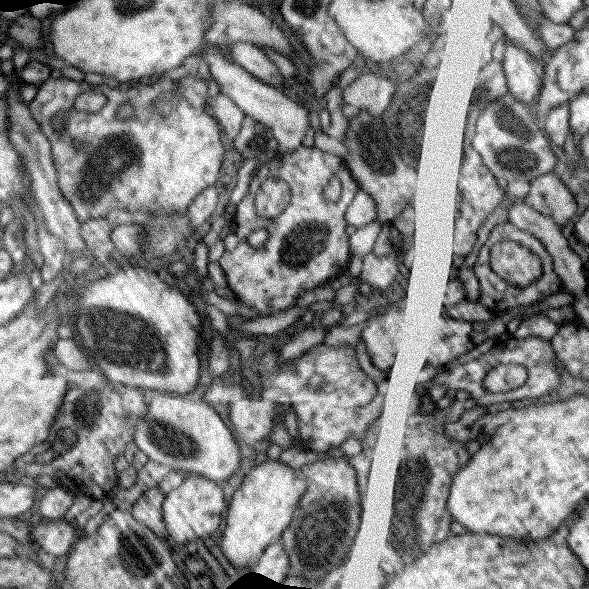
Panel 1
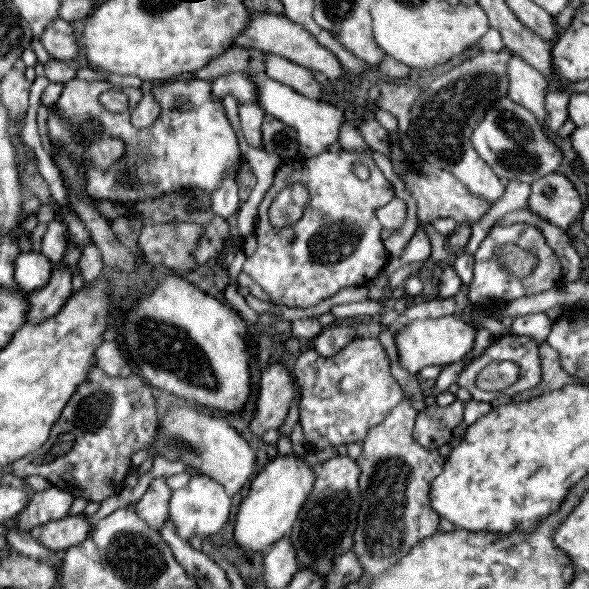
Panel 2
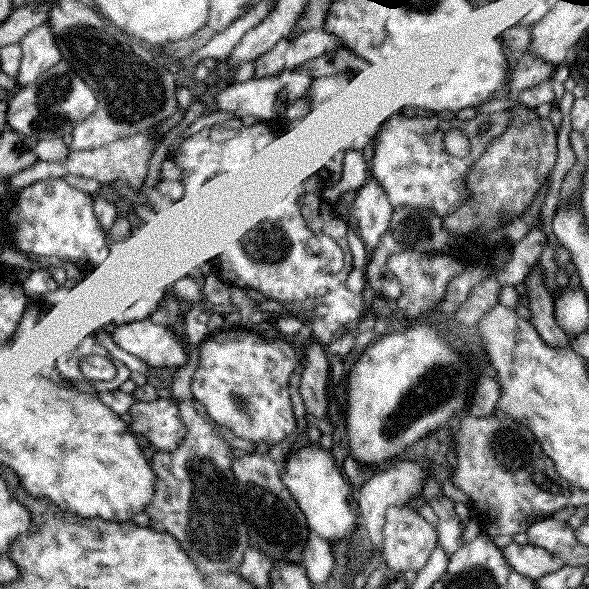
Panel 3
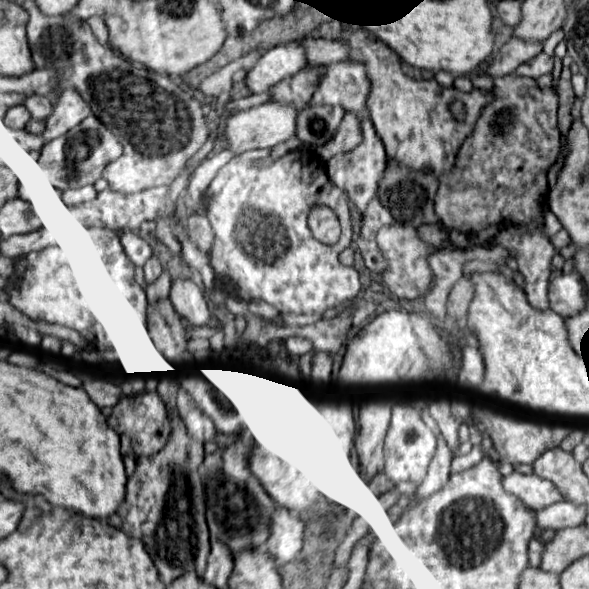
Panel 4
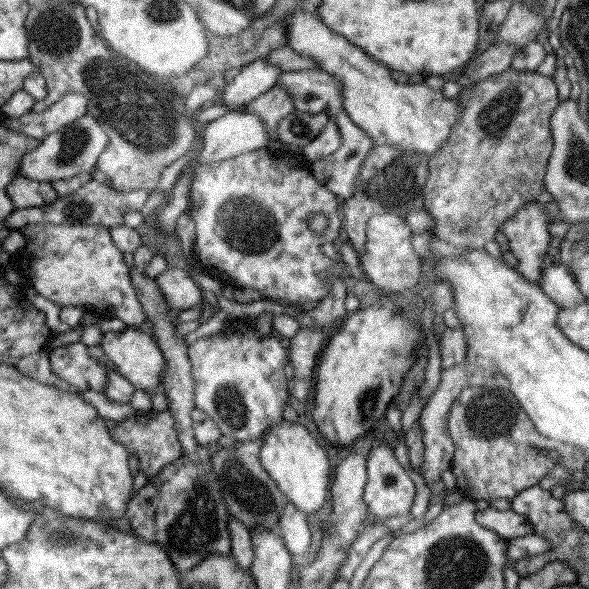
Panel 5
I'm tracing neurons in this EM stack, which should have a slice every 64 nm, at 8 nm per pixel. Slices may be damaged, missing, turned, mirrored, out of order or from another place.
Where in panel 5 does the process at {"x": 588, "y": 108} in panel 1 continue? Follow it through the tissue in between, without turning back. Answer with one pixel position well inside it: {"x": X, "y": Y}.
{"x": 20, "y": 103}

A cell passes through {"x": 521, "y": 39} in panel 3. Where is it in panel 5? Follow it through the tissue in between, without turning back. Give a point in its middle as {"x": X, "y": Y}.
{"x": 495, "y": 11}

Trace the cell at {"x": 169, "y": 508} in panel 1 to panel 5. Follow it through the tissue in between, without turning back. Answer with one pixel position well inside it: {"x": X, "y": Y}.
{"x": 389, "y": 492}

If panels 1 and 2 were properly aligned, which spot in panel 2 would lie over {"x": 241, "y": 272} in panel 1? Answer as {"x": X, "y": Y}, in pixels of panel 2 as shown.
{"x": 268, "y": 275}

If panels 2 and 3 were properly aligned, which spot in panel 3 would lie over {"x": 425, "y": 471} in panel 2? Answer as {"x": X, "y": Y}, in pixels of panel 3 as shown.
{"x": 169, "y": 466}

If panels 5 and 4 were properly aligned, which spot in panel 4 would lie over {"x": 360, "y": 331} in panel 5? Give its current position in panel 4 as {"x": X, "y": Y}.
{"x": 375, "y": 344}

